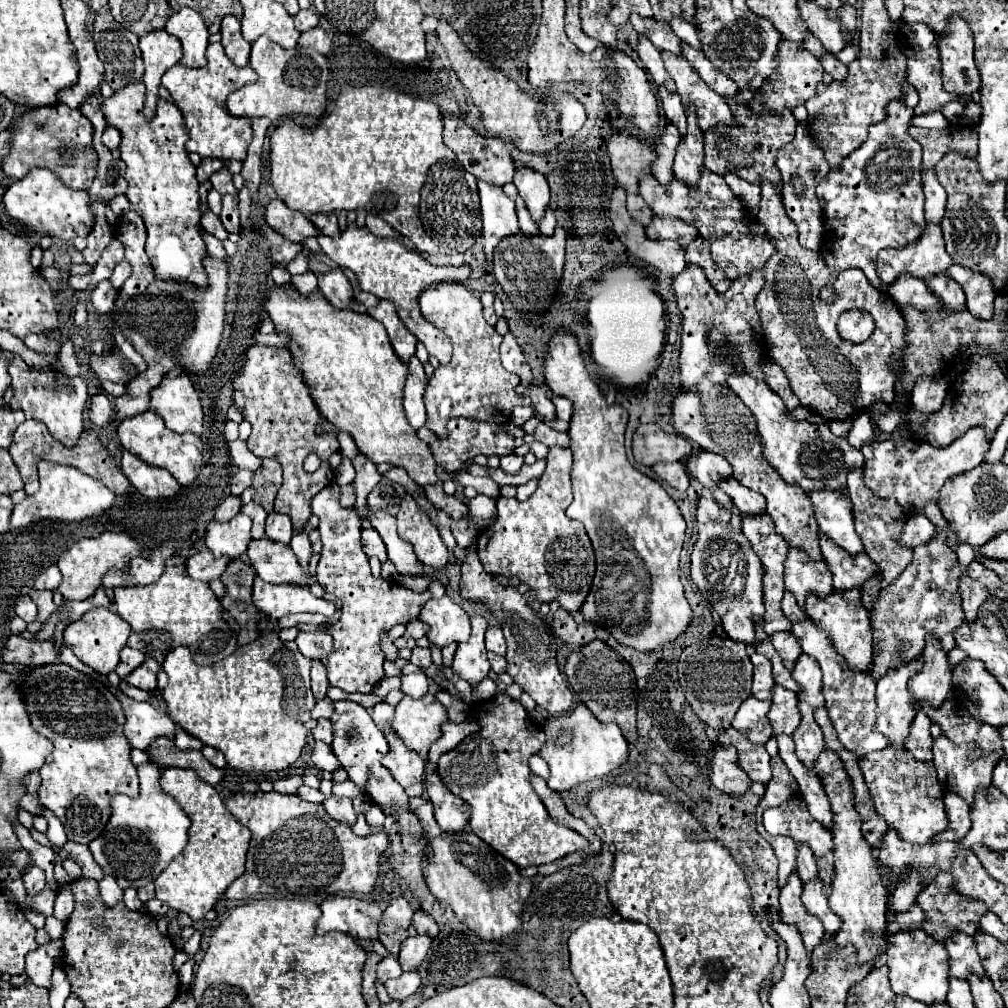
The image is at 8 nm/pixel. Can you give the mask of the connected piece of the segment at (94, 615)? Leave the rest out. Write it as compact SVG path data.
M96 608L86 612L78 622L72 622L64 630L64 644L90 668L94 668L98 674L112 672L120 662L120 650L126 646L130 636L130 624L122 620L118 614L114 614L108 608Z

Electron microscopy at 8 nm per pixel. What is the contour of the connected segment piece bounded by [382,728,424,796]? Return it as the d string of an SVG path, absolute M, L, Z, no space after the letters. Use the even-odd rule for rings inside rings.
M392 728L384 730L390 750L382 764L392 772L396 782L406 790L408 796L422 796L424 792L424 760L394 734Z

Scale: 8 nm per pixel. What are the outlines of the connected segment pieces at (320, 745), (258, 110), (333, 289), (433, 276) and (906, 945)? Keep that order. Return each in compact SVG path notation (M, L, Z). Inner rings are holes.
M316 742L314 750L312 750L312 762L318 770L326 770L326 772L334 772L336 768L340 768L338 758L334 756L332 748L324 742Z
M260 36L252 44L250 66L256 70L258 80L232 92L226 100L228 112L238 118L272 118L276 120L300 120L304 124L316 122L324 112L326 102L326 82L328 82L328 62L312 48L290 48L284 50L266 36Z
M338 268L334 272L322 274L318 276L318 288L324 294L324 298L332 304L332 306L340 306L340 308L348 308L354 312L366 312L366 306L360 304L354 294L352 294L352 286L348 282L348 278L344 276L344 272Z
M348 224L348 228L342 232L338 240L329 236L320 235L317 237L322 251L330 256L340 268L348 268L356 274L360 288L364 292L370 292L378 298L390 300L396 306L396 312L400 320L406 324L406 328L426 346L426 350L438 358L440 364L448 364L452 356L452 342L450 338L440 332L438 328L430 326L426 318L420 314L418 308L418 294L416 288L428 288L432 284L444 282L444 280L456 280L466 282L470 276L470 268L448 268L448 266L434 266L428 260L424 260L418 252L406 250L400 242L388 240L388 238L376 238L368 228L358 228L356 224ZM416 296L416 298L414 298Z
M900 930L888 940L886 966L890 968L890 984L896 994L910 996L924 1004L942 1004L948 994L948 954L944 944L932 940L924 930Z

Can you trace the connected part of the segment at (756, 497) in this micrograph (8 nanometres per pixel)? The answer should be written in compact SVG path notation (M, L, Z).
M730 478L730 480L722 480L720 482L720 488L732 498L732 502L736 504L736 508L742 512L742 514L760 514L764 512L766 508L766 502L762 498L762 494L758 492L752 492L748 490L746 486L742 486L738 480Z

